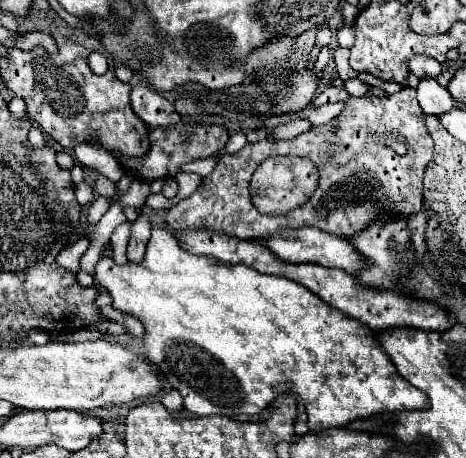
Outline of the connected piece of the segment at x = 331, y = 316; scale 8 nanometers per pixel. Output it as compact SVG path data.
M160 227L160 229L152 229L152 237L150 241L146 243L146 255L142 257L140 263L132 263L132 261L126 261L124 265L116 265L114 259L110 255L104 255L100 257L100 261L96 263L94 267L94 273L92 273L94 281L98 285L102 285L102 289L106 289L112 297L112 307L122 311L122 313L128 313L132 317L136 317L142 325L144 325L144 337L142 337L142 349L144 349L144 355L146 359L156 367L160 369L160 377L164 381L168 381L170 387L178 389L180 395L184 397L184 407L196 415L228 415L228 417L234 417L234 415L258 415L262 409L268 407L270 399L272 399L272 391L276 385L288 381L290 383L290 389L302 397L304 401L304 407L306 407L306 413L308 413L308 427L310 431L322 431L322 429L328 429L328 427L342 427L346 425L348 421L352 419L360 419L360 417L370 417L374 413L382 413L382 411L404 411L404 409L426 409L428 407L428 397L412 387L394 367L394 363L390 361L390 357L382 351L382 347L378 347L376 339L374 339L374 333L364 327L362 323L330 309L324 301L320 301L318 297L314 297L314 293L310 293L306 287L294 283L294 281L286 281L284 277L266 277L246 265L228 265L228 263L222 263L214 257L198 257L198 255L192 255L188 253L180 241L172 235L172 231L168 231L166 227Z

